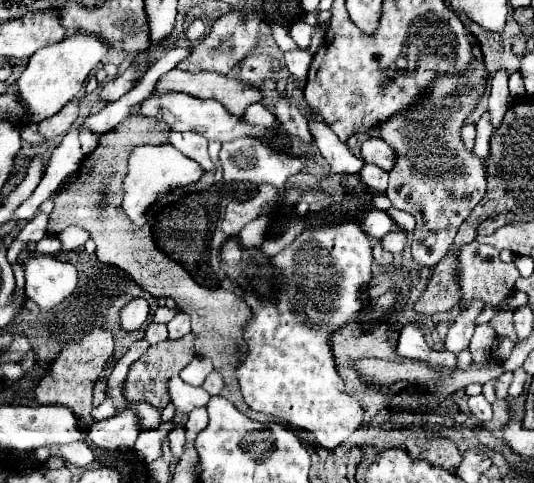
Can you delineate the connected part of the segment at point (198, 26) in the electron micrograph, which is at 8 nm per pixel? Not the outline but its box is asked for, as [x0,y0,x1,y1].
[186,19,206,41]

